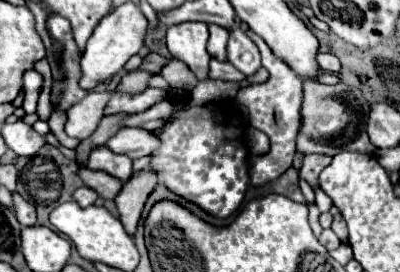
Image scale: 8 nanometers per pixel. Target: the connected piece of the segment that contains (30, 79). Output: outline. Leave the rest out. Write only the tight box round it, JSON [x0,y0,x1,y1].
[23,71,43,113]

